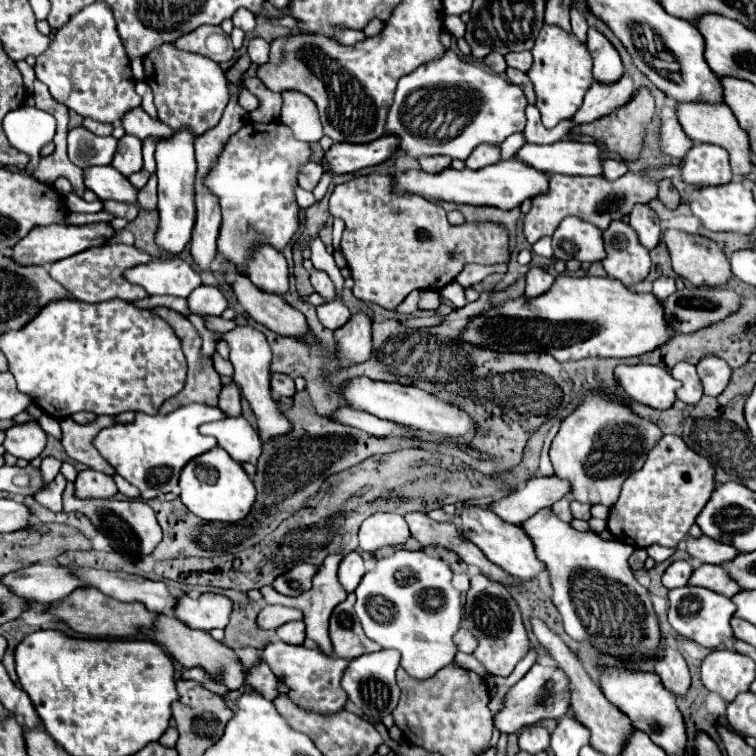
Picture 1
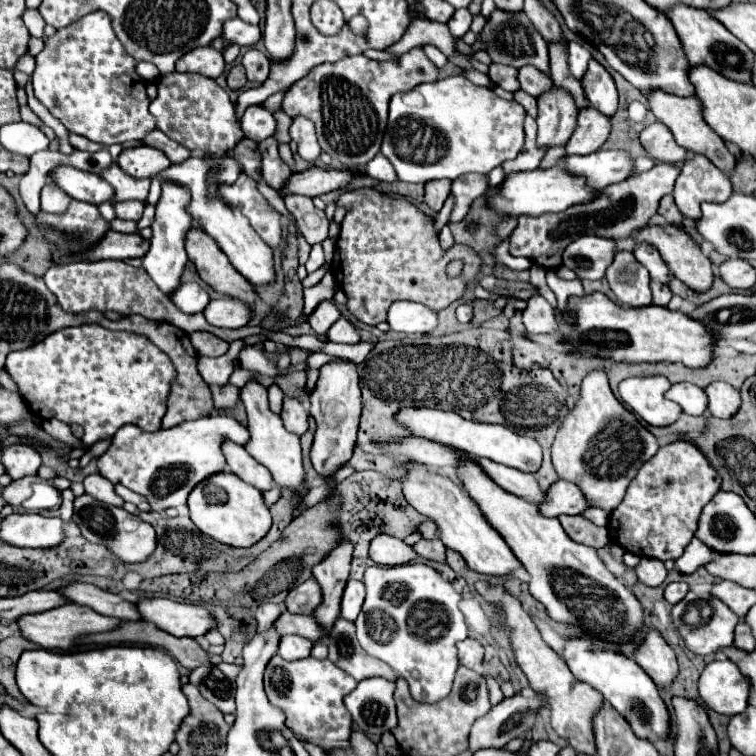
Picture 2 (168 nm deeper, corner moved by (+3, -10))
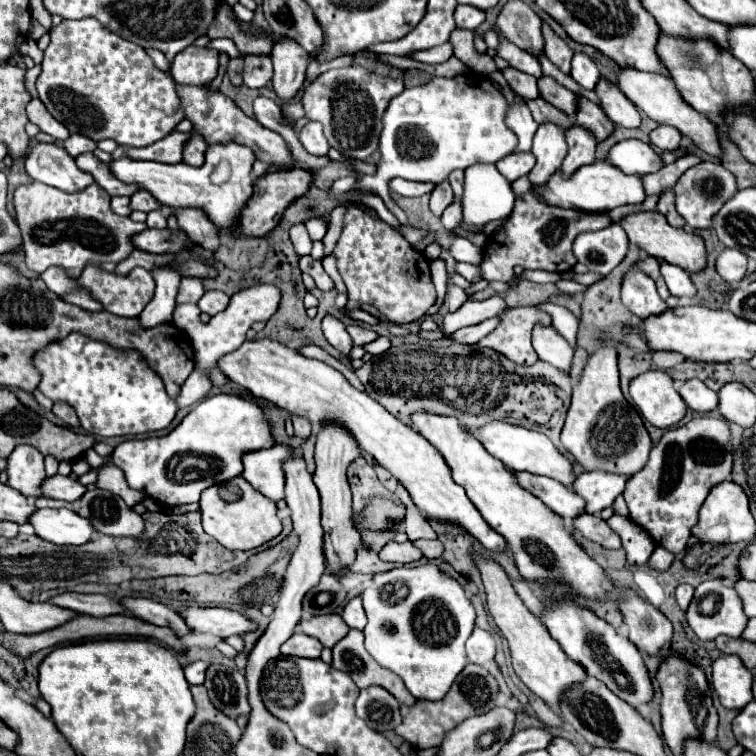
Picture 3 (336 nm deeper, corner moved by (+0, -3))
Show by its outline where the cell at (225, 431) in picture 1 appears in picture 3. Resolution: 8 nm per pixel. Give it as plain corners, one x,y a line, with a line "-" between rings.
270,447
270,449
260,449
260,451
248,451
244,455
244,471
242,477
262,491
266,497
272,501
278,501
284,497
284,473
282,473
282,461
288,459
288,449
286,447

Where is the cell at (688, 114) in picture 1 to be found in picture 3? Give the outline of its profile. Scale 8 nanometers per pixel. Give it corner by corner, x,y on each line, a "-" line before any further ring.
622,69
618,73
618,87
638,109
642,109
656,123
676,127
682,135
686,135
704,153
720,155
720,141
718,141
716,127
704,115
700,115
698,111
688,107
688,103
684,103
684,99
680,99
680,91
676,91
676,85
672,83
670,77
662,77
656,73
642,73
636,69

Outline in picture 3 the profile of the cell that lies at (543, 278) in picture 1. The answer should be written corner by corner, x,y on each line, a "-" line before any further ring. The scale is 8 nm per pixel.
552,325
534,327
532,345
534,345
534,349
542,361
548,361
550,365
554,365
566,373
570,371
574,349

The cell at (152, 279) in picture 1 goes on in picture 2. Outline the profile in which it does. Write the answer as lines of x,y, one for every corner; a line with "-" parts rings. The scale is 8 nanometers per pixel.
195,282
189,284
181,284
181,290
177,290
177,294
173,294
171,298
175,302
175,306
185,312
185,314
197,314
203,312
209,304
209,294

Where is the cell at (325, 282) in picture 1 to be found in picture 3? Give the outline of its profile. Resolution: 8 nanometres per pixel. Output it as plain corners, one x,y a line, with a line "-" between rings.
328,313
328,315
322,319
322,331
324,331
326,341
328,341
334,349
338,349
340,353
348,355
348,351
352,349
352,339
350,339
350,335
346,333
344,323
342,323
340,319
336,319
334,315

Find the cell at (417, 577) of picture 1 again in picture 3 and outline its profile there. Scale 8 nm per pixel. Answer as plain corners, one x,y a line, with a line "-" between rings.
426,563
418,567
396,567
372,577
372,585
362,593
368,623
364,627
368,653
386,669
402,677
404,685
416,699
442,699
456,675
466,667
464,643
474,629
474,607
460,583
440,571
438,565

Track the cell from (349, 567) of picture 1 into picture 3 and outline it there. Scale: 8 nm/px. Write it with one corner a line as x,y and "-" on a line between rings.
354,597
346,603
344,611
342,611
342,617
344,621
348,623
348,627
356,627
356,629
364,629
366,625
366,613
364,613
364,607
362,607
362,597

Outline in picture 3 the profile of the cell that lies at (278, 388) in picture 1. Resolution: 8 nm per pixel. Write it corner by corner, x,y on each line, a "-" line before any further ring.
292,415
292,423
294,423
294,435
296,435
296,437
302,437
302,439
310,437
310,433
312,433
312,423
308,423
308,419
304,419
304,417
300,417
300,415

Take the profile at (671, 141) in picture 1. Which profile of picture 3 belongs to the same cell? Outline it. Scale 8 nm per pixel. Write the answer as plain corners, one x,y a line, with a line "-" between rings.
658,125
650,133
650,143
654,147
658,147
660,151
676,151
682,145
682,135
680,135
680,131
676,131
676,127

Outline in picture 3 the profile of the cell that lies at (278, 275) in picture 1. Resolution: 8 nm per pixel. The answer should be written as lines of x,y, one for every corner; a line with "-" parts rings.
226,143
226,145
210,145
206,149
206,159
202,167
192,167
186,163
164,165
156,161
134,161
124,155
122,159
112,161
110,169
120,181
138,183
142,189
150,191
154,199
158,199
164,205
170,205
172,209
190,207
204,211
220,231
228,231
230,237
238,239
240,235
232,235
232,223
236,223
240,207
244,207
244,203
248,203
248,199
252,197
254,179
250,175
250,169
254,159
256,157
252,149
236,143

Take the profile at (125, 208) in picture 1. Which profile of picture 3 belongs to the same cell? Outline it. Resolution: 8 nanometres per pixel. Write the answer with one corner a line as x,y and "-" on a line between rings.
136,191
130,197
130,209
138,209
138,211
148,213
156,207
158,207
158,203
156,203
156,199
152,199
152,195
148,195
148,191

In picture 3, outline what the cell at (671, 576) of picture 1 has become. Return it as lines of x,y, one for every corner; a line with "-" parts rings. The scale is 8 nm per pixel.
682,583
682,585
676,587
676,601
678,601
678,605
680,605
682,611
686,611
686,607
688,607
688,603
690,603
692,595
694,595
694,587
692,587
692,585

